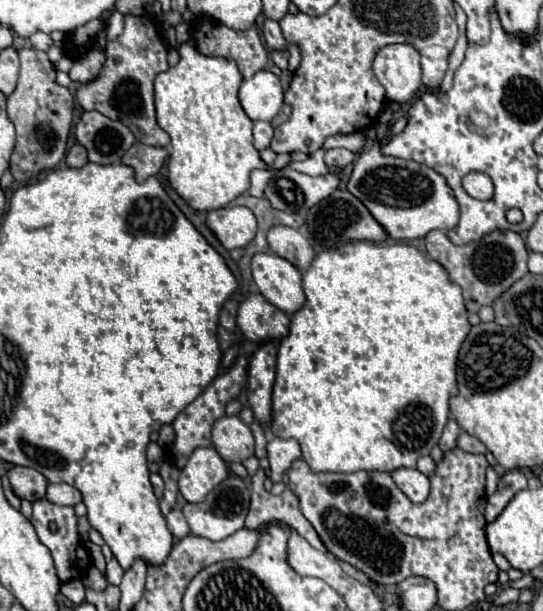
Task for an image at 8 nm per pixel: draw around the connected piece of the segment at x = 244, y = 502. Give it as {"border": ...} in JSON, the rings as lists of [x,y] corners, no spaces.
{"border":[[[230,475],[214,491],[210,491],[202,503],[186,503],[182,511],[190,525],[192,535],[200,535],[210,541],[222,541],[244,527],[244,517],[248,513],[248,505],[250,505],[248,485],[240,477]]]}

